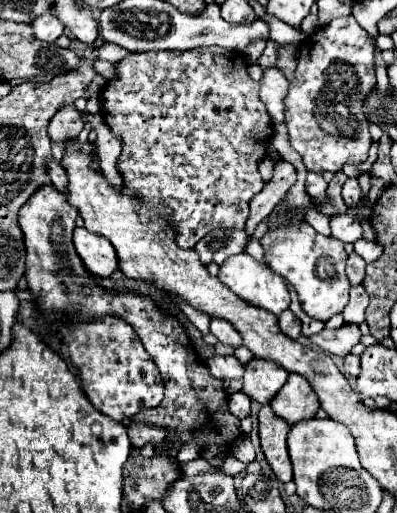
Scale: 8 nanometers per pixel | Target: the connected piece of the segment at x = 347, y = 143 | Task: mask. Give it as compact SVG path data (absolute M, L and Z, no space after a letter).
M353 16L335 18L325 28L319 28L299 44L295 78L285 96L285 126L289 130L291 146L301 154L303 164L311 172L339 172L345 164L361 164L367 160L371 146L369 122L363 116L363 100L375 86L373 40L357 24Z

